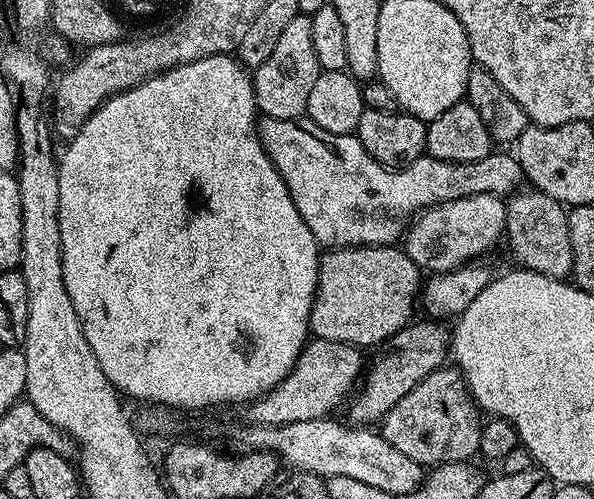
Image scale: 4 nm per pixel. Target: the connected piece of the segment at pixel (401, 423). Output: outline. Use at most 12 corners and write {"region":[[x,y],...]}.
{"region":[[454,367],[380,422],[423,467],[478,453],[480,413]]}

